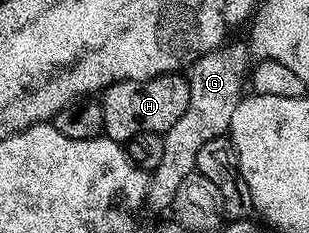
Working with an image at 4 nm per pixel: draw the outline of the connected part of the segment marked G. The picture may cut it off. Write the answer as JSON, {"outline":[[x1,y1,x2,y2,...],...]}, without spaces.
{"outline":[[227,44,215,52,204,54,188,70,190,83,188,111,184,111,184,115,180,115,180,119,176,119,176,123,172,123,172,127,164,135,164,155,160,158,160,167,153,169,148,177,145,204,147,210,151,209,154,213,162,213,166,209,167,212,174,204,176,187,180,187,180,183,184,183,184,179,188,179,188,175,195,172,196,151,200,151,200,147,204,147,204,143,208,143,208,139,225,137,230,132,232,111,236,111,239,101,244,96,242,85,244,89,244,82,248,77,248,64,246,65,246,61,248,62,248,49,245,44,229,45]]}

